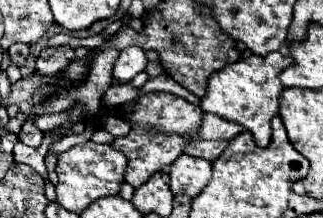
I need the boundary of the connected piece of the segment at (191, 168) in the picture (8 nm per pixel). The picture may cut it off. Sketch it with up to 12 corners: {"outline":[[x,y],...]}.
{"outline":[[179,157],[171,165],[173,195],[197,197],[211,163]]}

